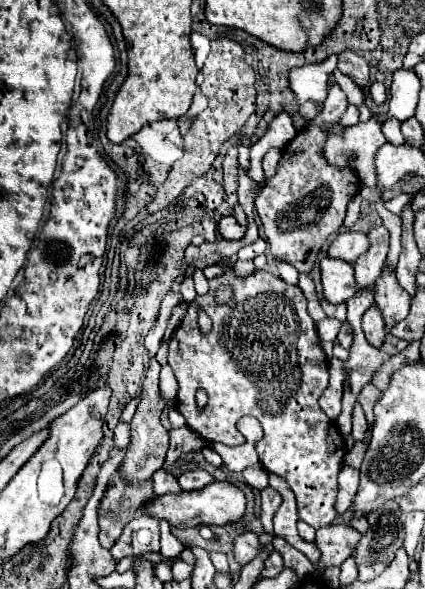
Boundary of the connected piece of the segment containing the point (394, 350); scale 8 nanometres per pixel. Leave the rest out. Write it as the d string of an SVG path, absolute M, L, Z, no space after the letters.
M387 335L387 339L385 339L383 345L381 345L381 349L383 349L385 353L389 353L389 355L397 355L397 353L401 353L405 347L407 347L407 341L397 339L397 337L393 337L393 335Z

